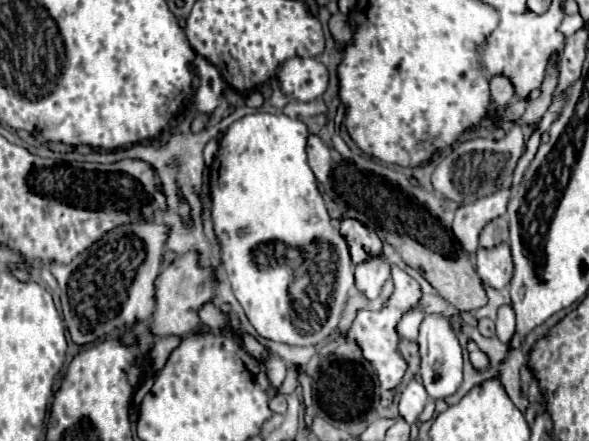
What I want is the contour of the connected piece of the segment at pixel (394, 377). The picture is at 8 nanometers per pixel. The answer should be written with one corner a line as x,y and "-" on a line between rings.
394,268
392,278
394,278
394,292
384,302
384,306
376,312
374,310
358,310
352,326
346,332
346,338
358,344
362,358
372,364
372,368
374,368
374,372
376,372
376,376
378,376
384,390
396,390
400,386
400,380
402,380
406,368
408,368
406,360
400,354
400,336
396,332
396,326
398,326
400,318
404,314
408,314
410,310
414,310
416,304
422,298
420,284
412,276
408,276
404,270

